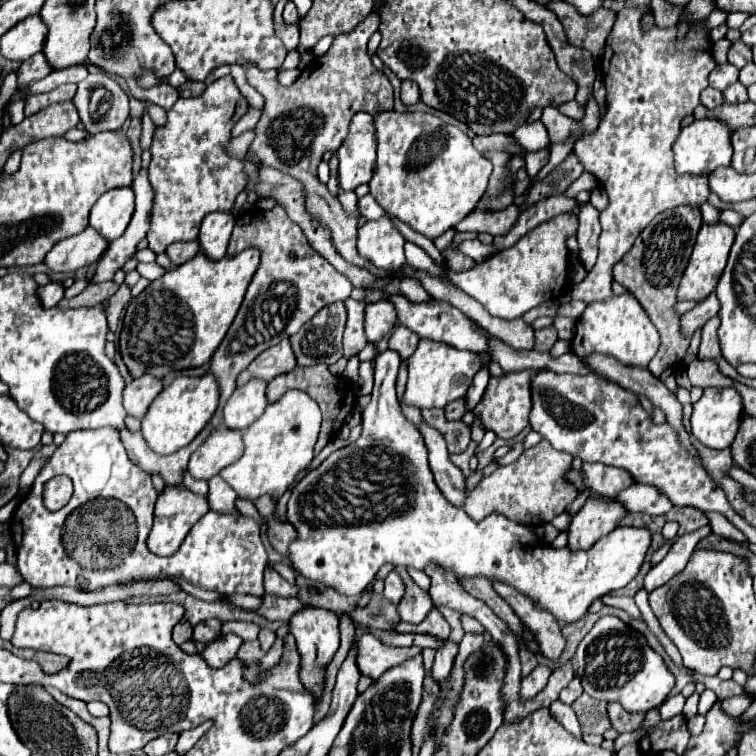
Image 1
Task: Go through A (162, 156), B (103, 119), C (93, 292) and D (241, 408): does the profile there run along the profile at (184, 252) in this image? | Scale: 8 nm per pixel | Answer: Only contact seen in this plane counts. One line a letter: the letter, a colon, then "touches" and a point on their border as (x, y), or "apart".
A: touches (179, 240)
B: apart
C: apart
D: apart

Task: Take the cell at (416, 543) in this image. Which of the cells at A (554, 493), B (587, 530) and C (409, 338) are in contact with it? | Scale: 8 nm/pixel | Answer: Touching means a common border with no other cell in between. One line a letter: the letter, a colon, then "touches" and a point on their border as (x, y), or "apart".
A: touches (495, 512)
B: touches (594, 544)
C: touches (395, 352)

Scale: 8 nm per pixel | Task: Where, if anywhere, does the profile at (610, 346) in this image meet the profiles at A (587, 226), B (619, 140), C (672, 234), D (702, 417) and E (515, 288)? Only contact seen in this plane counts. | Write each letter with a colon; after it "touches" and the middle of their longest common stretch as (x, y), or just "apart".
A: apart
B: touches (599, 300)
C: touches (649, 320)
D: apart
E: apart

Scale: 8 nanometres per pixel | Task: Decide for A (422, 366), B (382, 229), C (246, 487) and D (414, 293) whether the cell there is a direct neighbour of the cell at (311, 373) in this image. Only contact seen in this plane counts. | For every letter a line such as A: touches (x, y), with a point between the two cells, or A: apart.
A: apart
B: apart
C: touches (315, 402)
D: apart

